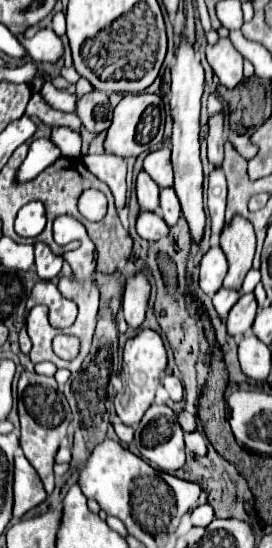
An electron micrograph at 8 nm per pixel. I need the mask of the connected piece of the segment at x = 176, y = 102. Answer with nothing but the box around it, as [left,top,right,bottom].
[170,41,206,243]

